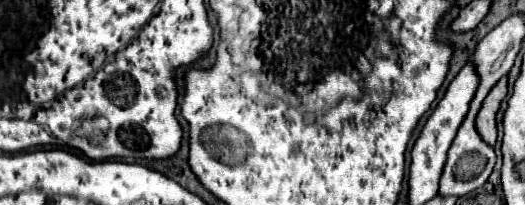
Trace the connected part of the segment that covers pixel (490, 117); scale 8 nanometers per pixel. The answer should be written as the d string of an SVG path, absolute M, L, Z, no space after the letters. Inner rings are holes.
M502 77L500 83L496 83L496 87L492 87L492 91L484 99L484 103L476 115L476 131L488 145L496 143L496 111L508 93L506 85L508 85L508 79Z

